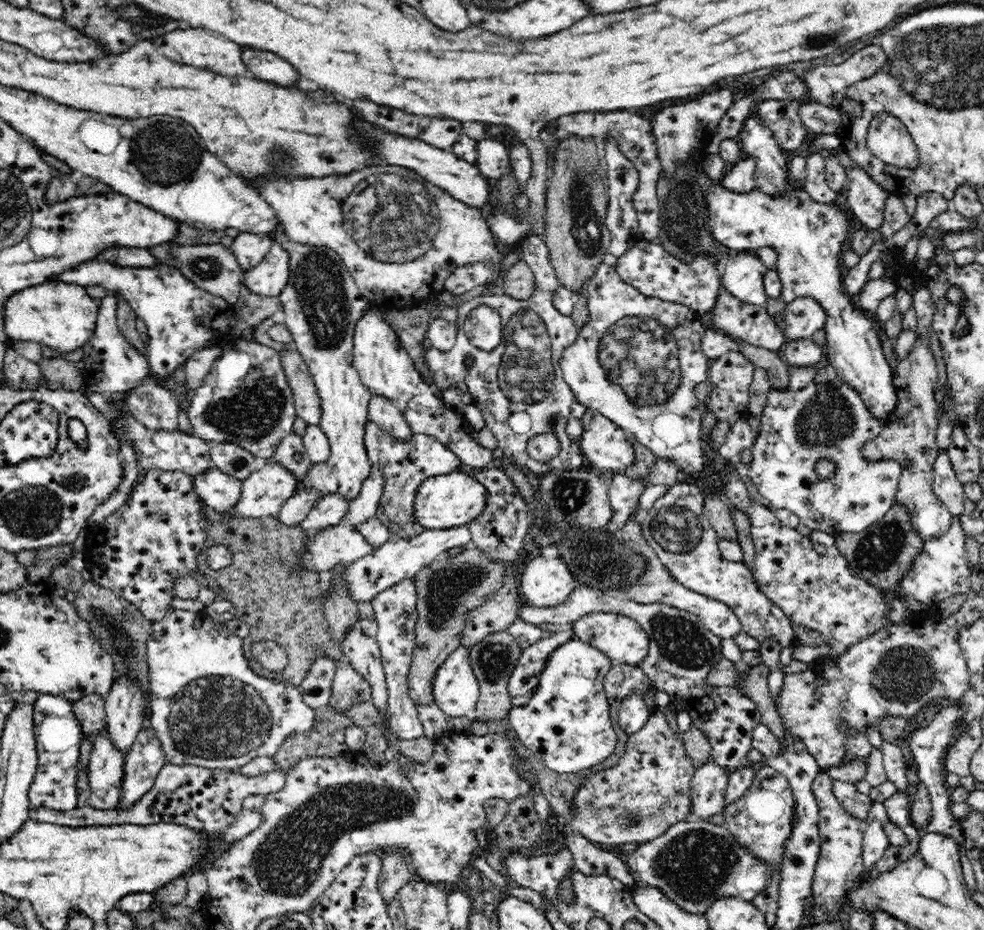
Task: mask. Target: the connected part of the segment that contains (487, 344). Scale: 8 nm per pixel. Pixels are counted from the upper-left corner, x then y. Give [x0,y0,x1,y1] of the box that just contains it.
[462,311,502,352]

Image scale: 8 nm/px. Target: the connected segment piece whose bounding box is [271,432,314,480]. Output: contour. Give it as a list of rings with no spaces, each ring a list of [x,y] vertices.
[[[292,433],[285,436],[276,449],[272,459],[280,466],[287,467],[299,480],[301,480],[314,465],[303,445],[303,438]]]

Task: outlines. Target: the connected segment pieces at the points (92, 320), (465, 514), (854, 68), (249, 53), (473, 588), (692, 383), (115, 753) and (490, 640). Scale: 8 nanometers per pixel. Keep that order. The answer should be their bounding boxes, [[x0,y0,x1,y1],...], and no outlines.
[[4,280,99,354],[413,470,487,530],[802,44,887,108],[244,48,301,87],[408,546,504,705],[560,262,724,490],[87,727,126,810],[467,631,522,722]]

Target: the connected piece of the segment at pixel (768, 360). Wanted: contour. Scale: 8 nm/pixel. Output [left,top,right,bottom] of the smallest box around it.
[735,342,789,391]

